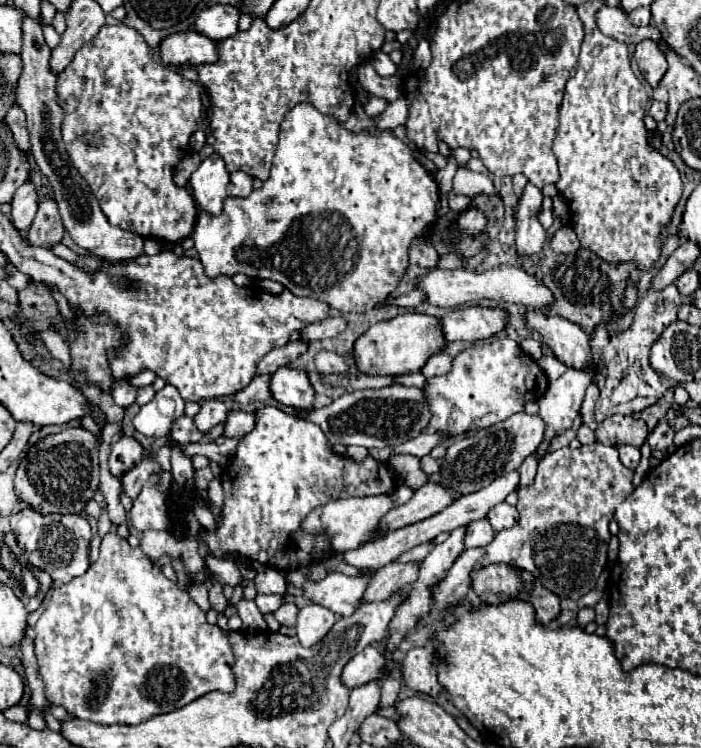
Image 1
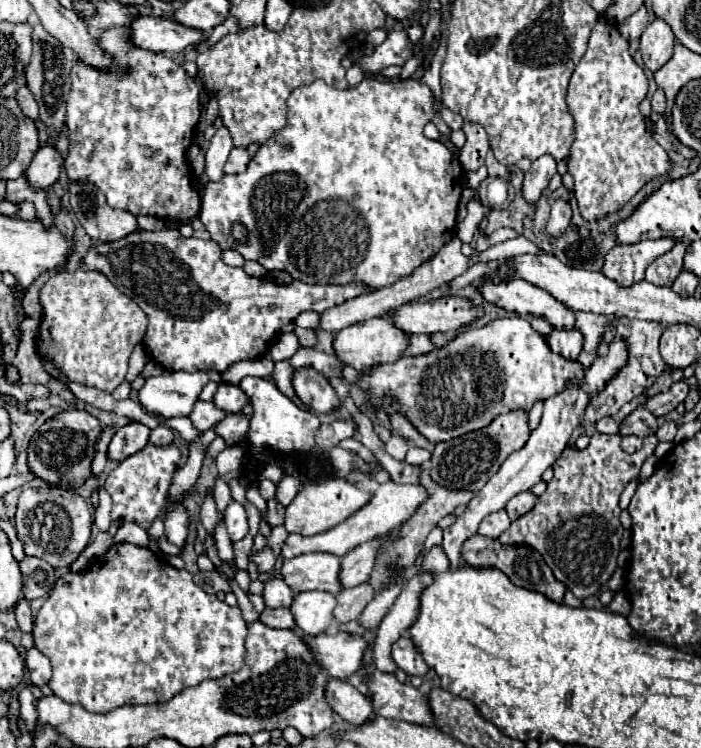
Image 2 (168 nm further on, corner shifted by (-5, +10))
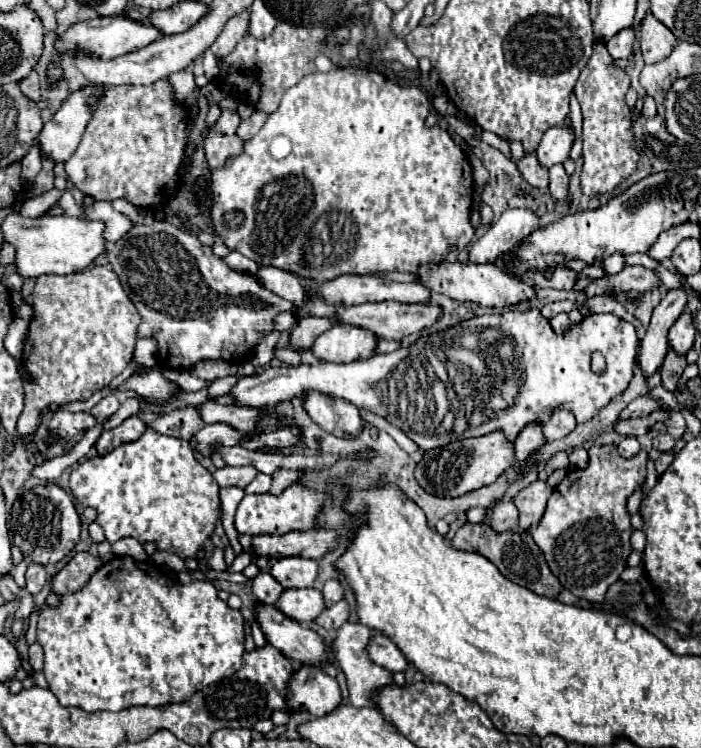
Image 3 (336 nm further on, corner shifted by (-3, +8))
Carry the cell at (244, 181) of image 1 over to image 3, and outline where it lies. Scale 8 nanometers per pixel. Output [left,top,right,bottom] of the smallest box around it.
[203,126,243,170]

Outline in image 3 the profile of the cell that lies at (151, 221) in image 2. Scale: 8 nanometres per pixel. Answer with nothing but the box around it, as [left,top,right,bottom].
[111,198,145,224]

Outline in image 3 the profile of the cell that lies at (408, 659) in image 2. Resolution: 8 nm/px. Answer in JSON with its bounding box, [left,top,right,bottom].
[367,632,407,672]

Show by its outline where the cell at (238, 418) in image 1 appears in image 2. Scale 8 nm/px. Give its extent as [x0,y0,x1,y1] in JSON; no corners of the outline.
[217,412,249,446]

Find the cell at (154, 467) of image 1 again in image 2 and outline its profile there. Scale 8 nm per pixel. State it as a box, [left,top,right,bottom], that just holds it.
[149,426,173,448]

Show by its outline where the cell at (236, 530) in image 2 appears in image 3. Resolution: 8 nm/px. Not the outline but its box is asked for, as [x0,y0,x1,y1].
[235,484,331,536]

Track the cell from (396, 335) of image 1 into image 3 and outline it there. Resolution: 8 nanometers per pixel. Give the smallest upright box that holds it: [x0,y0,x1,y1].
[311,324,377,362]

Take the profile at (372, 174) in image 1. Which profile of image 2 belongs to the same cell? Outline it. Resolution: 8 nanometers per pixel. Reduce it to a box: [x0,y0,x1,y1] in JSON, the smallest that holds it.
[199,78,465,288]

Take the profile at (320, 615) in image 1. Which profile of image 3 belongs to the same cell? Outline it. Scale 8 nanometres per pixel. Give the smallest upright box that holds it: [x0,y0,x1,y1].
[275,588,325,622]

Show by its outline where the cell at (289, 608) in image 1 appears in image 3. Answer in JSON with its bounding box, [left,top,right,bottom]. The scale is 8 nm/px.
[251,572,283,604]

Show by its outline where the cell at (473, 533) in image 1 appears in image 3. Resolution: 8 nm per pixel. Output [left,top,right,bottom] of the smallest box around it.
[489,502,519,532]

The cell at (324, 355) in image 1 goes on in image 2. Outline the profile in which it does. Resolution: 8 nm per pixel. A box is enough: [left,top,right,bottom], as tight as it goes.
[295,328,317,348]

